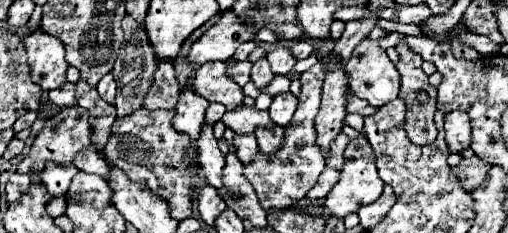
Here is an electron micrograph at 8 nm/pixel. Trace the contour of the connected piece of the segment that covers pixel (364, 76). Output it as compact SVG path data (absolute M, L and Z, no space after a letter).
M362 40L346 64L350 90L378 108L398 98L400 74L378 42Z

